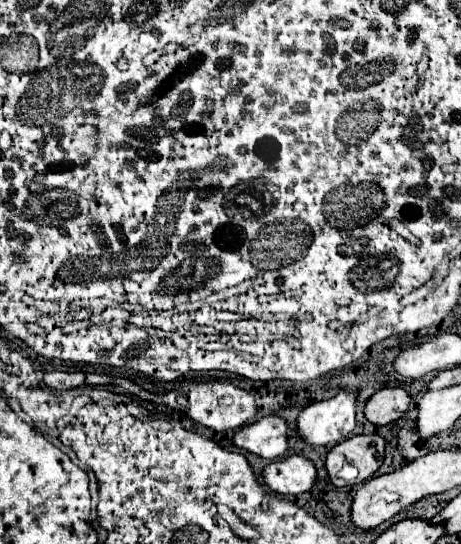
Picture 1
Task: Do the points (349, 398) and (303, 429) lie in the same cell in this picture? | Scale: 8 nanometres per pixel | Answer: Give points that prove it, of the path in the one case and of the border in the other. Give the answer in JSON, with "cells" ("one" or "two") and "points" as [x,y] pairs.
{"cells":"one","points":[[332,420]]}

